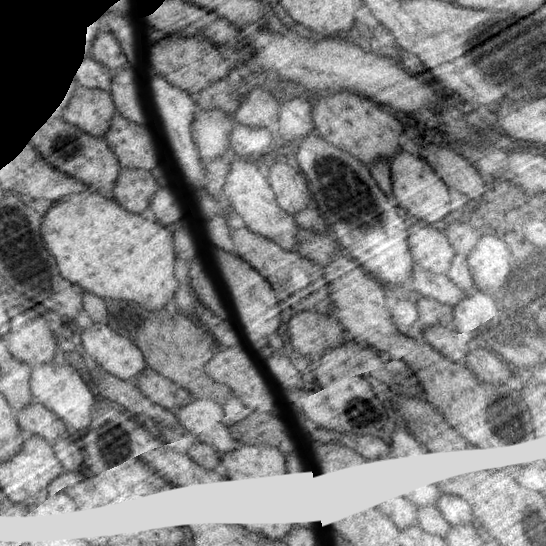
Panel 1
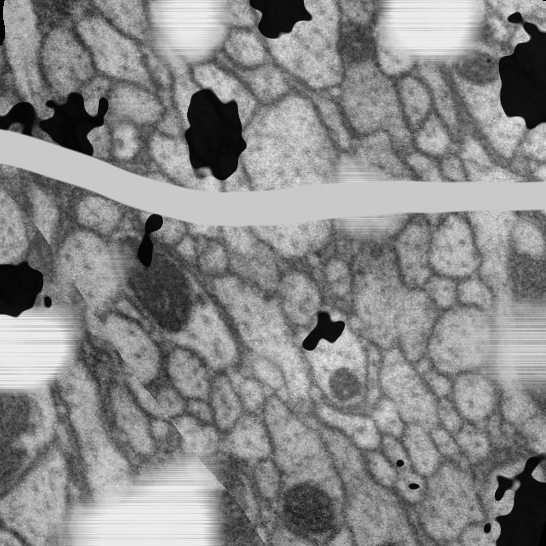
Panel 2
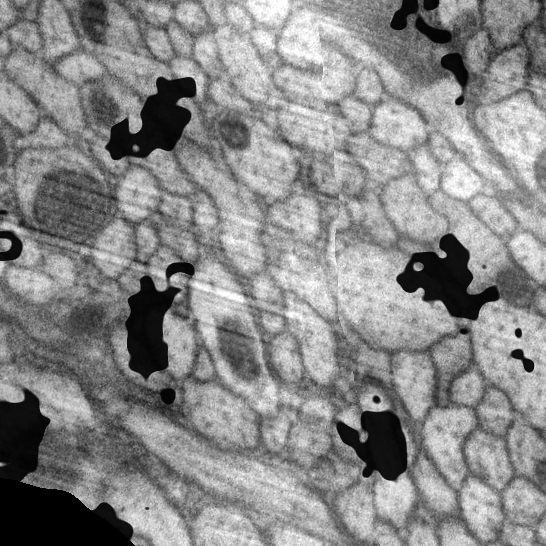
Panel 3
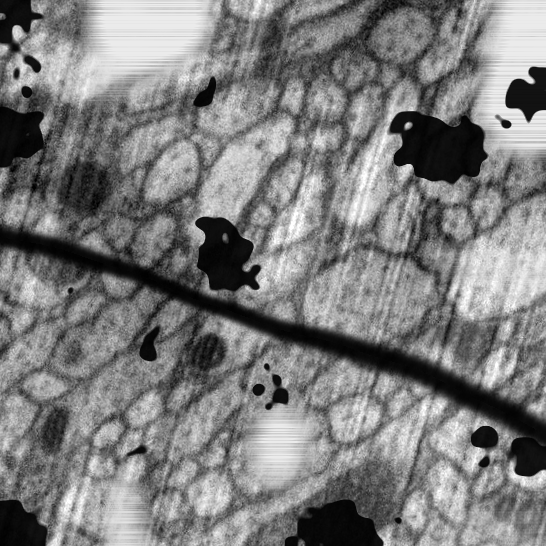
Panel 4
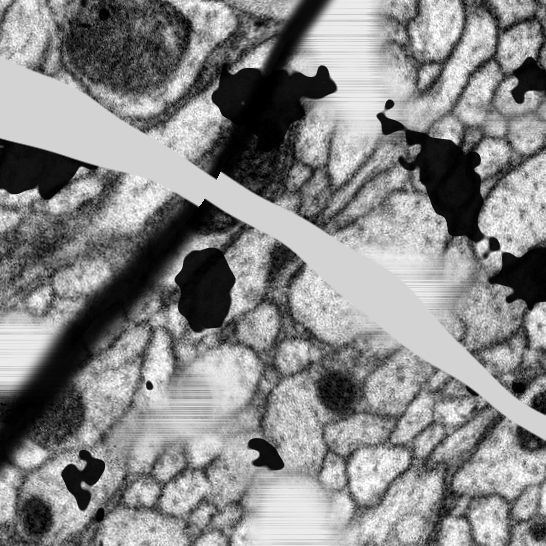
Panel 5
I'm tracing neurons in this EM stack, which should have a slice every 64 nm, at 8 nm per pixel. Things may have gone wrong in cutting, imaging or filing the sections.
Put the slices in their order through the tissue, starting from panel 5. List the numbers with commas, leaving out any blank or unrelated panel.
5, 2, 1, 3, 4

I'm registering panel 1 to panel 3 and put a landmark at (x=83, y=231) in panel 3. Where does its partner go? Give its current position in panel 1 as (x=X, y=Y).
(x=528, y=271)

